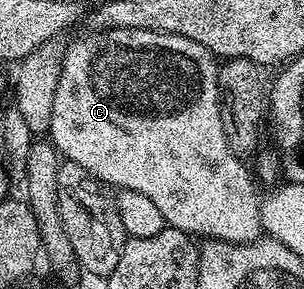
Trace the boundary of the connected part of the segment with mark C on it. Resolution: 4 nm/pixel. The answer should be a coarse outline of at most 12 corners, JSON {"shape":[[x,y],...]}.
{"shape":[[156,29],[79,38],[49,130],[164,222],[246,245],[261,197],[216,58]]}

